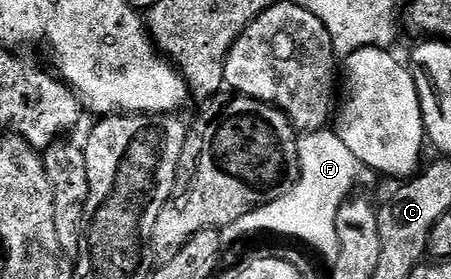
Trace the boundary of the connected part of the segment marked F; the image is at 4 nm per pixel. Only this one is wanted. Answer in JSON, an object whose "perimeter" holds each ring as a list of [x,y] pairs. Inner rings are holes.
{"perimeter":[[[335,130],[309,131],[301,134],[299,141],[298,153],[302,160],[300,177],[292,186],[292,190],[287,191],[281,199],[275,199],[273,203],[268,203],[266,206],[258,208],[254,213],[234,221],[234,225],[219,228],[220,242],[225,248],[234,246],[243,235],[252,235],[255,231],[273,231],[276,235],[293,235],[294,238],[309,243],[314,250],[321,251],[328,258],[328,261],[336,260],[340,252],[338,229],[336,228],[340,205],[345,203],[359,188],[356,187],[359,183],[364,183],[370,178],[370,172],[362,161],[358,161],[358,157],[354,157],[354,153],[350,153],[350,149],[346,149],[346,145],[342,145],[342,141],[336,136]]]}

